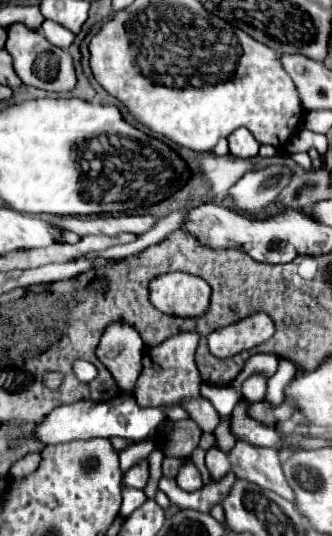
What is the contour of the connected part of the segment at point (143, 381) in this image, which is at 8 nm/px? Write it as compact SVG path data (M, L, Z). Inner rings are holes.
M176 334L166 338L162 344L154 346L142 358L142 372L134 386L134 398L138 406L162 406L162 404L177 404L184 408L190 418L200 426L202 432L214 434L220 424L218 410L200 394L200 372L194 360L200 336L198 334Z

